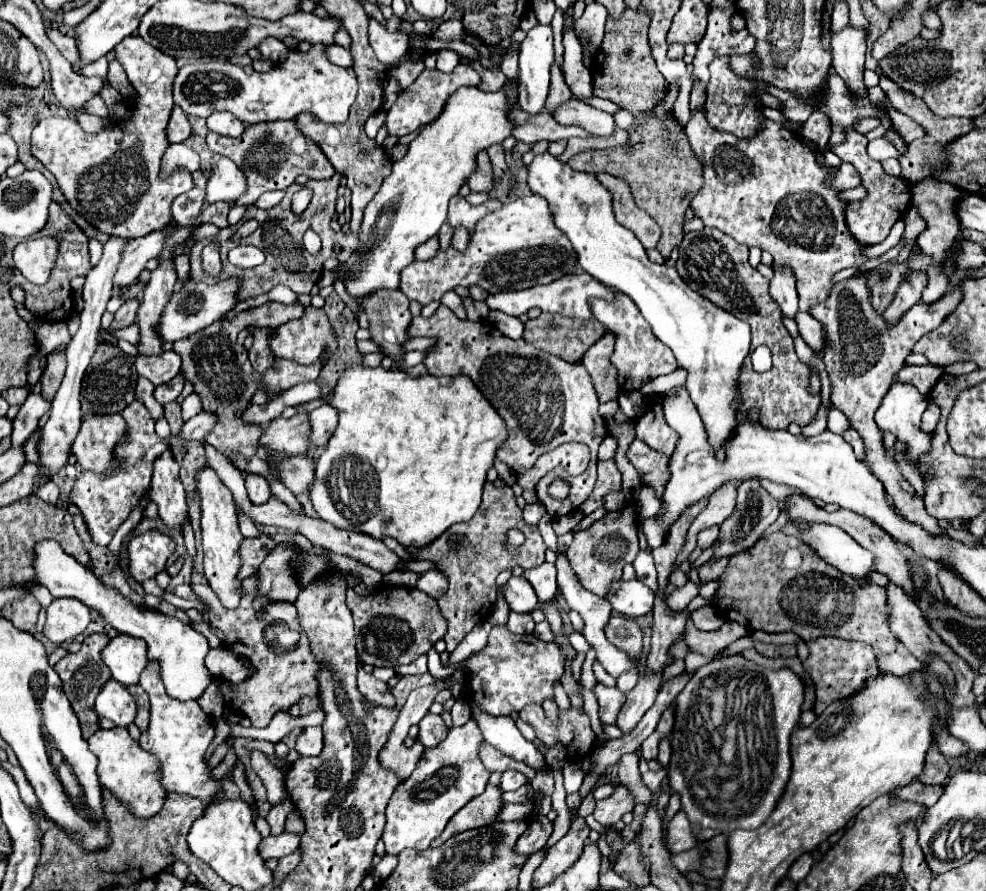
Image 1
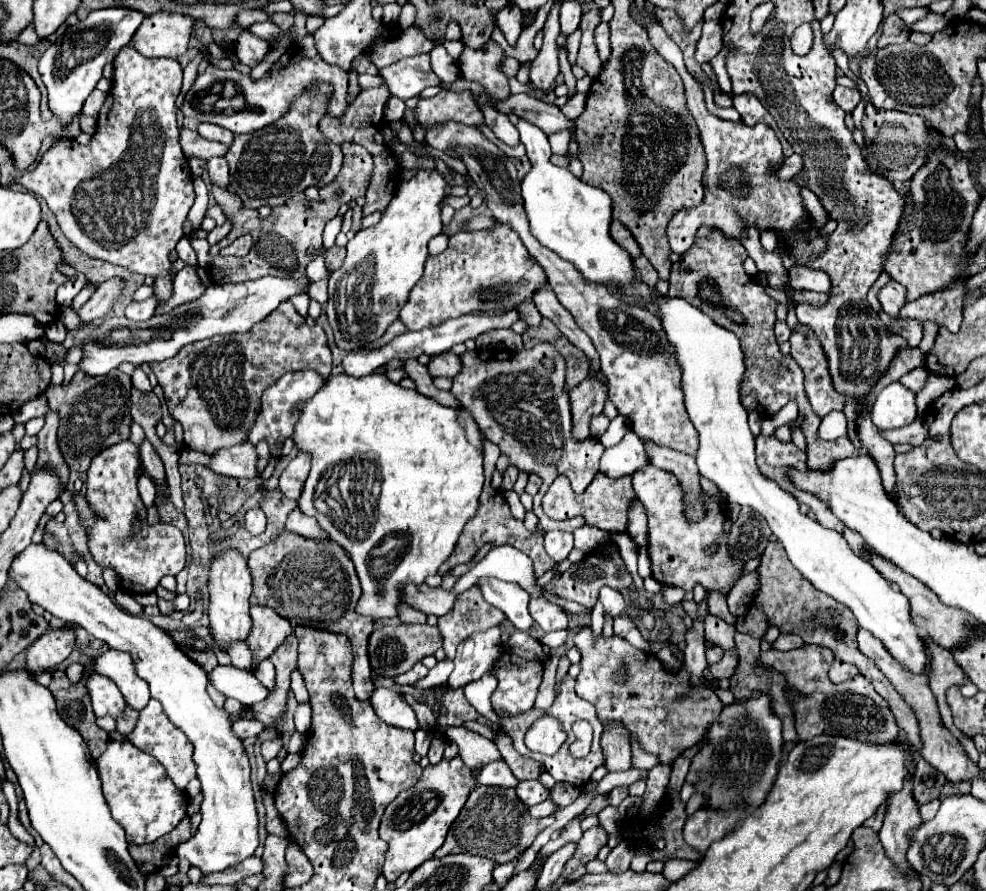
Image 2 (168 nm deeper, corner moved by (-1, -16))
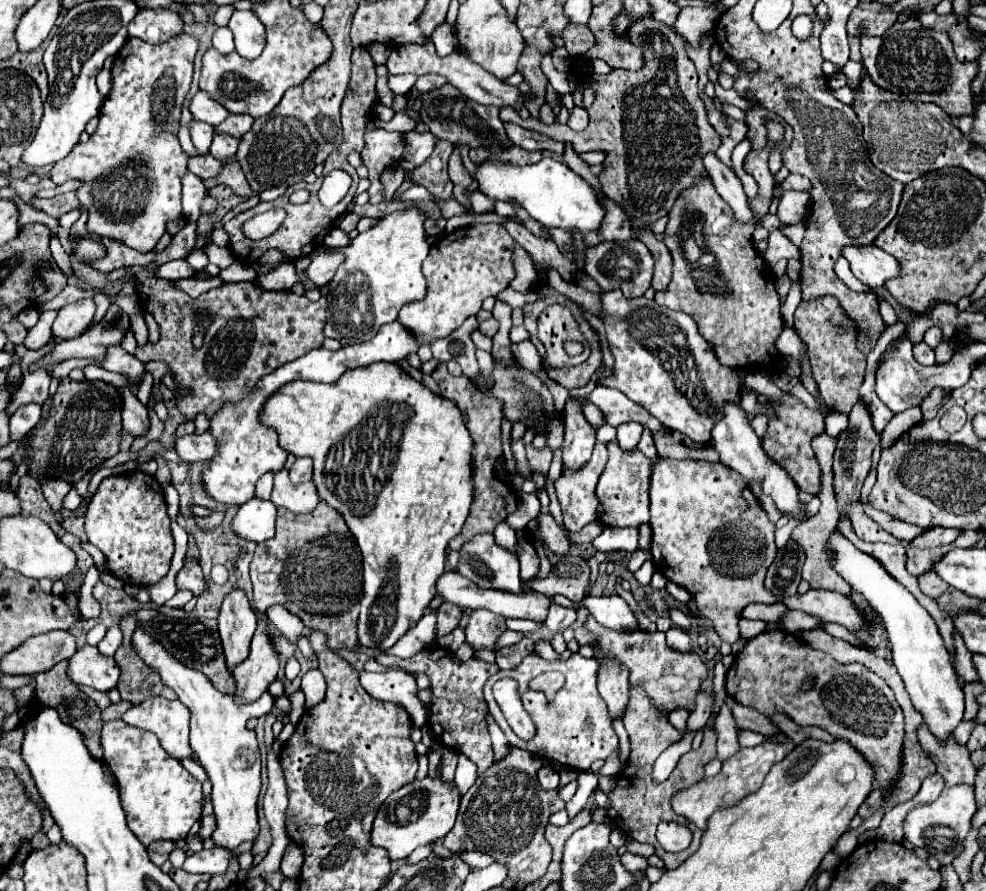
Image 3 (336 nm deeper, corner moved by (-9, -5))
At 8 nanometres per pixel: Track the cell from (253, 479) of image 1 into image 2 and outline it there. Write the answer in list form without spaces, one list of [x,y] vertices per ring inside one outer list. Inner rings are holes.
[[[251,508],[251,510],[247,510],[243,526],[247,528],[249,534],[259,536],[259,534],[265,530],[265,514],[263,514],[263,510],[261,510],[261,508]]]

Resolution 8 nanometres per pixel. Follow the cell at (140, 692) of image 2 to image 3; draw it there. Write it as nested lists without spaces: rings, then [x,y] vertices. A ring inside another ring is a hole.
[[[111,627],[111,629],[107,631],[107,635],[105,635],[105,639],[97,645],[97,649],[99,649],[103,655],[113,657],[113,655],[117,653],[117,649],[121,647],[121,643],[123,643],[123,633],[121,633],[121,629],[119,629],[119,627]]]

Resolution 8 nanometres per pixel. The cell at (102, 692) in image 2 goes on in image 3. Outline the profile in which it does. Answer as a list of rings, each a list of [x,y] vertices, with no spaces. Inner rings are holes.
[[[85,645],[69,659],[69,677],[79,685],[89,685],[97,691],[111,691],[119,683],[119,665],[113,657],[103,657],[97,647]]]

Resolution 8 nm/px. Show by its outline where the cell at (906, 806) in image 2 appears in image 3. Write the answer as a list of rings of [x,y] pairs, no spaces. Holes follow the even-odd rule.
[[[763,631],[735,655],[735,661],[727,671],[725,689],[735,701],[749,705],[763,715],[779,709],[801,727],[815,725],[833,737],[855,743],[867,761],[879,769],[875,779],[881,789],[891,791],[897,785],[903,769],[903,711],[891,687],[865,665],[841,665],[829,653],[813,649],[793,633]],[[809,677],[813,677],[813,689],[803,691],[801,685]]]

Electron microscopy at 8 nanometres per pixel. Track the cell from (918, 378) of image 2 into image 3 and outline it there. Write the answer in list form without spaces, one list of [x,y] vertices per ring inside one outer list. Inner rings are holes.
[[[919,343],[913,347],[913,355],[915,355],[915,361],[919,361],[921,365],[935,365],[935,353],[929,345],[925,343]]]

